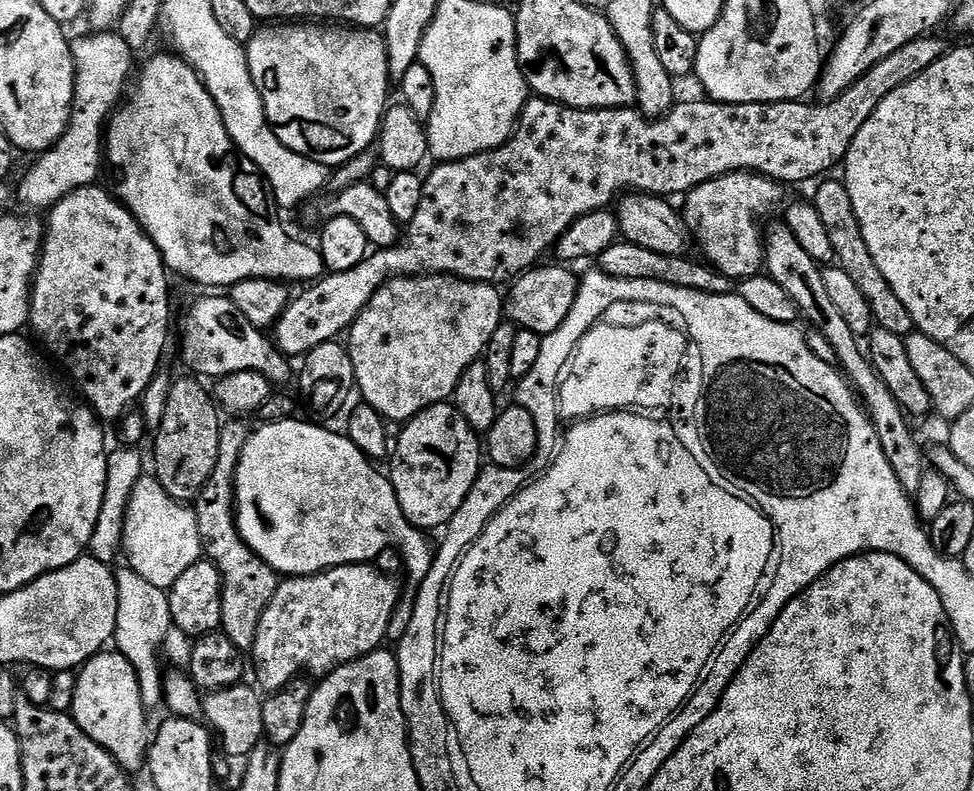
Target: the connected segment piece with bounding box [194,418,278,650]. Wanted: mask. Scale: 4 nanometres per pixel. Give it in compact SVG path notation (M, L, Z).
M243 419L232 420L233 424L225 423L220 430L220 453L217 465L213 473L206 481L198 496L194 500L194 511L198 522L198 534L200 535L200 546L203 555L215 564L221 574L221 620L220 628L225 636L234 642L234 646L241 650L251 649L254 638L258 634L258 622L276 593L278 583L277 572L248 548L246 542L240 537L236 526L236 513L234 511L234 489L236 486L236 467L239 464L239 456L243 450L244 443L248 440L249 426L243 424Z

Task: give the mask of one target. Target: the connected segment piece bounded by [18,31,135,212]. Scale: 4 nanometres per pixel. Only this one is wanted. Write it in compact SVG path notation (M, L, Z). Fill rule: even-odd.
M111 31L87 35L71 41L76 76L68 128L53 148L41 153L39 161L27 172L18 188L18 198L30 212L49 211L66 194L91 187L97 181L95 179L104 160L106 125L123 101L134 74L134 51L119 33Z

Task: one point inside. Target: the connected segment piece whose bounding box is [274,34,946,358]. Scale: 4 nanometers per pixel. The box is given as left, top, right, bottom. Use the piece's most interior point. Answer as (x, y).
(493, 215)

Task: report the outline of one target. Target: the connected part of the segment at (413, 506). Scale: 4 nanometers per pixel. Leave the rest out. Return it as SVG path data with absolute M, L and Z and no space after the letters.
M451 403L431 404L423 408L417 416L412 417L403 425L400 437L395 437L394 451L391 453L392 472L390 479L393 484L394 494L397 495L398 505L402 514L415 528L431 530L430 528L443 529L458 514L458 506L466 502L466 494L474 486L476 480L481 479L480 456L482 460L481 437L462 418L462 414Z

